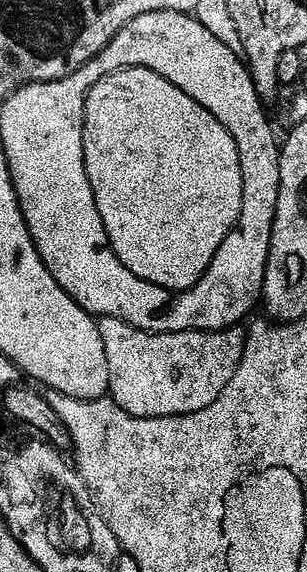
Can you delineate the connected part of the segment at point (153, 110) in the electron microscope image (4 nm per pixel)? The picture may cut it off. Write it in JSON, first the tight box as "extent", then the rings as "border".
{"extent":[83,66,243,290],"border":[[[135,66],[103,78],[87,94],[83,159],[113,252],[141,280],[162,290],[192,290],[243,211],[243,166],[230,132],[165,76]]]}

